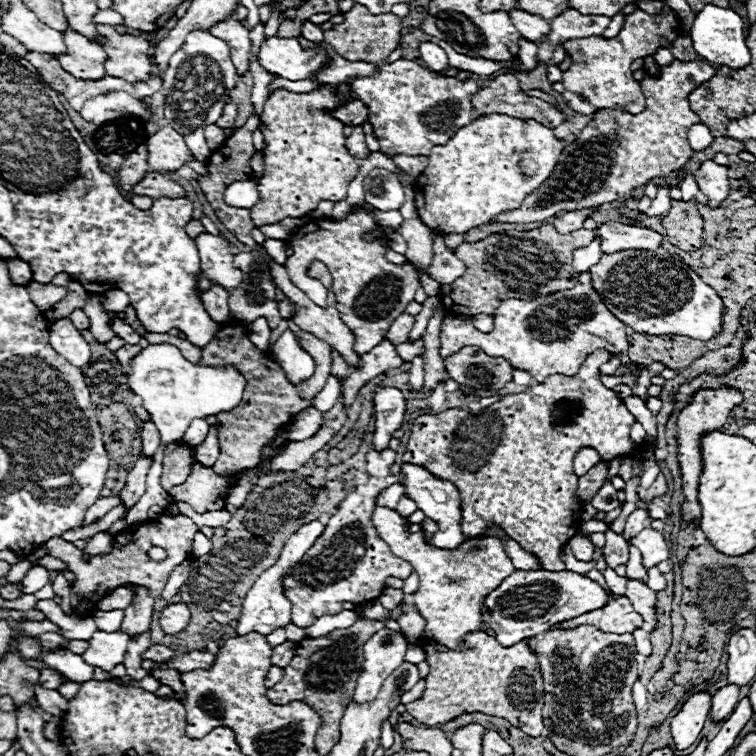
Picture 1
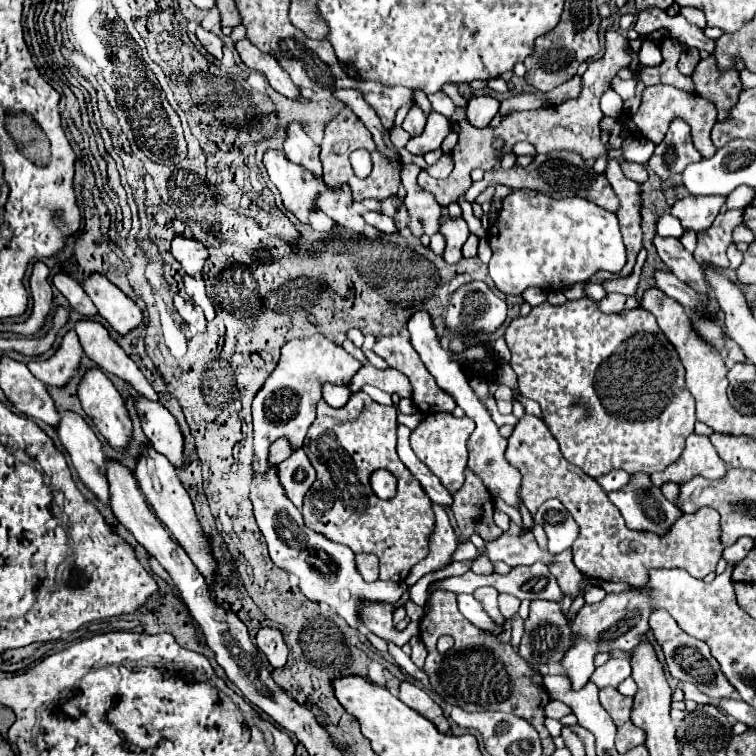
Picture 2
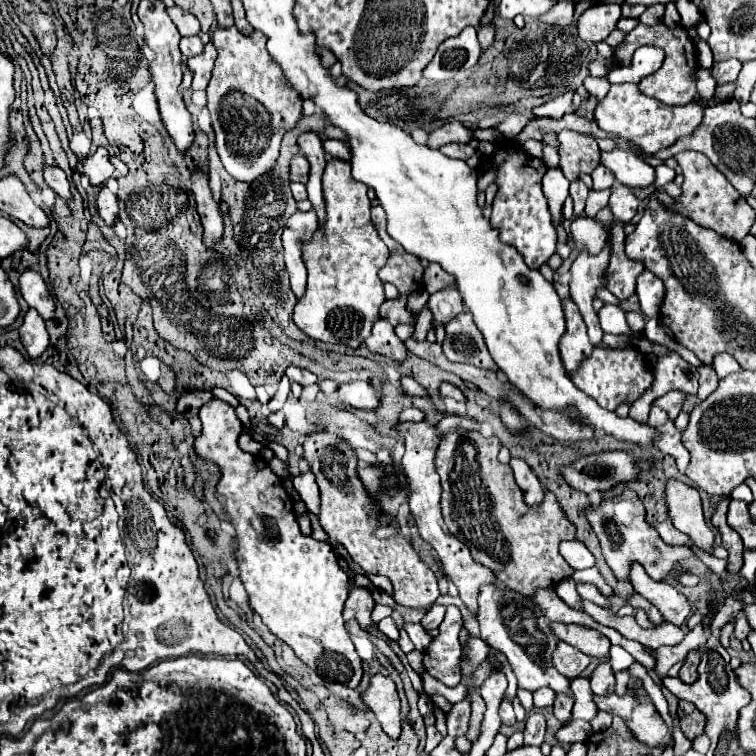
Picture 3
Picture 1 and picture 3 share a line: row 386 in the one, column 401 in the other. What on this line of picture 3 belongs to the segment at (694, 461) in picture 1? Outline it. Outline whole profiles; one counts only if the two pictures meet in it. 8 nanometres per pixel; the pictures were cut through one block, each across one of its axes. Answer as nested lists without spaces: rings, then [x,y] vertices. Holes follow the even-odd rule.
[[[376,674],[370,680],[370,688],[364,694],[366,706],[374,712],[376,720],[380,722],[382,730],[390,738],[398,738],[402,732],[402,720],[400,720],[400,698],[396,692],[396,684],[392,678]]]

